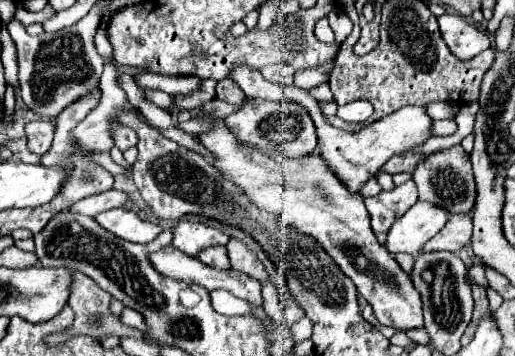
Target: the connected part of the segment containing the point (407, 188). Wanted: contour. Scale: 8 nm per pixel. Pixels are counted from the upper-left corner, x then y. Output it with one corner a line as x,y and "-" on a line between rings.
410,179
402,185
398,185
392,191
382,191
376,197
364,199
366,209
372,217
372,231
376,235
388,233
390,225
402,217
404,211
408,211
418,201
416,183

